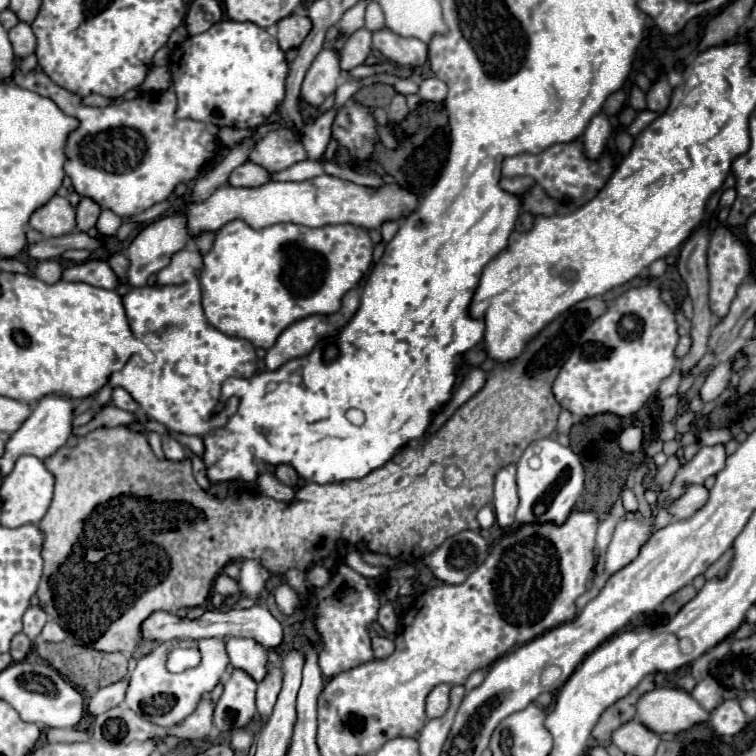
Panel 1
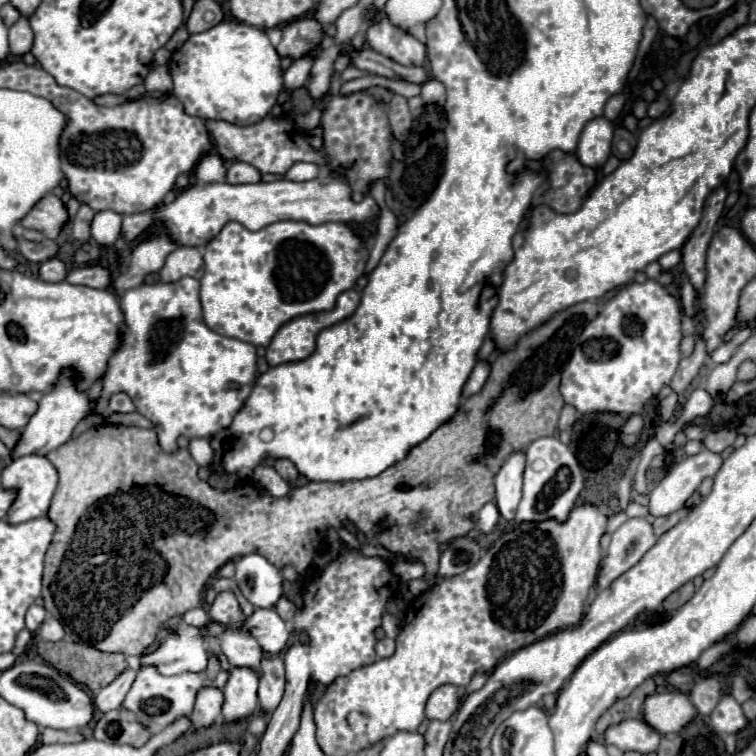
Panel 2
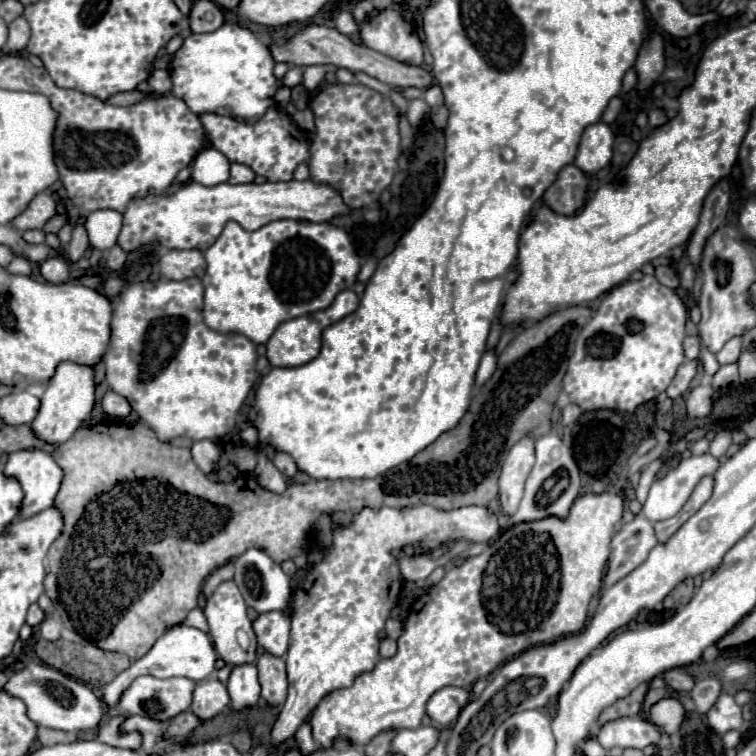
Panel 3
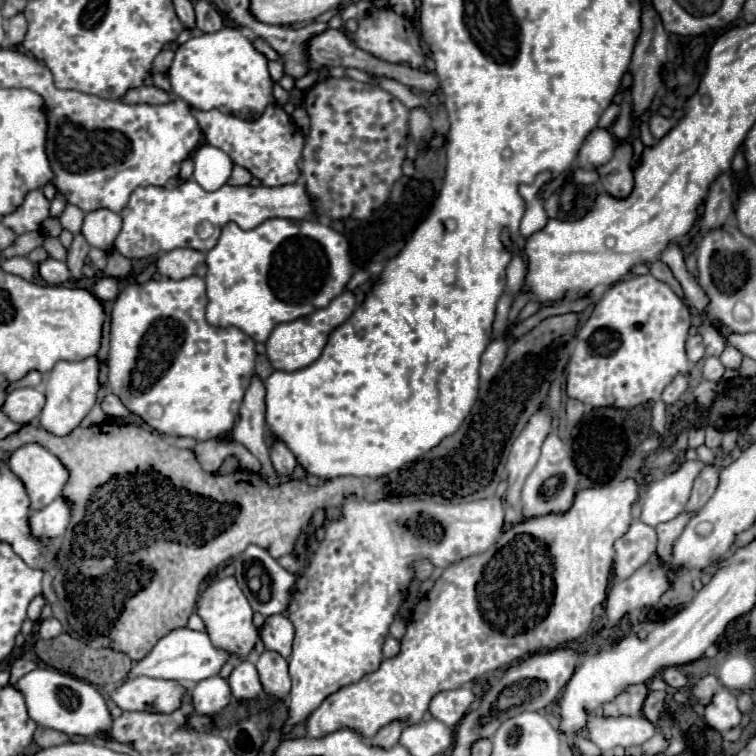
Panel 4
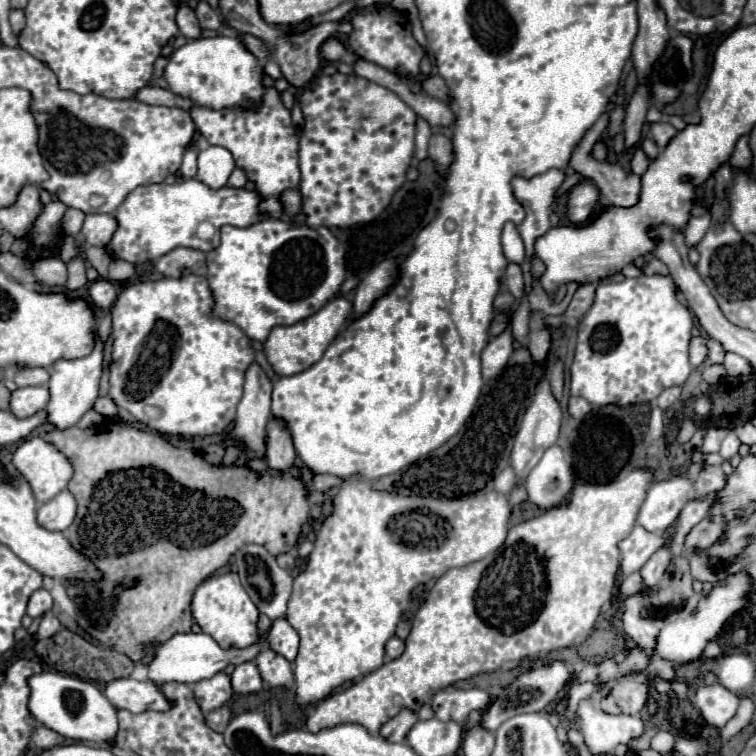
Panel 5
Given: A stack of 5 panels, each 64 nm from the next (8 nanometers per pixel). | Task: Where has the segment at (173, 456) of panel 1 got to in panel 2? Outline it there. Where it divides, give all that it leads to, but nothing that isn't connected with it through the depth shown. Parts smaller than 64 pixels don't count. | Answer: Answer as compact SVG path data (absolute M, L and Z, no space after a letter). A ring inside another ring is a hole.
M182 278L178 282L172 282L172 284L164 284L164 282L158 282L158 284L142 284L138 288L132 288L128 292L124 292L120 296L120 306L124 310L124 320L126 320L126 326L128 326L128 332L122 336L122 344L120 348L116 350L116 354L110 358L108 362L108 370L106 370L106 376L104 376L104 382L102 382L102 396L100 400L94 404L92 412L94 414L106 414L106 404L108 404L108 396L116 394L116 392L126 392L132 402L136 404L136 410L146 416L150 422L154 422L156 426L156 434L158 434L158 442L162 446L164 452L176 452L178 450L178 437L185 436L187 438L211 438L215 434L222 432L224 428L228 428L228 424L232 422L232 418L236 416L236 412L240 410L240 406L244 404L244 400L248 398L248 388L252 388L254 380L256 380L256 352L254 352L254 346L248 344L248 342L242 342L242 340L236 340L236 338L228 338L228 336L222 336L214 330L210 330L204 320L202 320L202 308L200 308L200 282L196 278ZM228 382L238 382L242 388L238 390L232 390L228 388Z

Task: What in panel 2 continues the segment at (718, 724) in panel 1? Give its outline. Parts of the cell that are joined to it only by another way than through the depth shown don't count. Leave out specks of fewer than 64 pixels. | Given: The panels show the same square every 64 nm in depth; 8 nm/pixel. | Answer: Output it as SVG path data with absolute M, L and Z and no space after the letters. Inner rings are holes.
M724 694L722 700L718 702L718 706L710 714L710 726L718 736L736 734L738 730L742 730L746 726L742 706L730 694Z

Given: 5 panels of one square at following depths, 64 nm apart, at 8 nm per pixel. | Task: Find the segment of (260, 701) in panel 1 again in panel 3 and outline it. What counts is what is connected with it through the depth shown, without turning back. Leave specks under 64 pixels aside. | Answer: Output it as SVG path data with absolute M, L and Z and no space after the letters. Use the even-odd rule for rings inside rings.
M264 652L258 658L256 668L258 668L260 686L262 686L260 696L270 706L280 706L284 702L284 696L288 694L288 678L286 678L284 658L278 658L278 656Z

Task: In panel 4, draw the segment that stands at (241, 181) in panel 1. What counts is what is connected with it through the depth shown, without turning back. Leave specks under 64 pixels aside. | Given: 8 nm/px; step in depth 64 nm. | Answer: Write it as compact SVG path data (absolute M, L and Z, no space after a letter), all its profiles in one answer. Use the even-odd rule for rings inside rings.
M234 166L234 170L232 170L232 176L230 176L230 184L232 186L244 186L244 184L250 184L250 180L252 180L252 174L246 170L246 168L242 168L242 166Z

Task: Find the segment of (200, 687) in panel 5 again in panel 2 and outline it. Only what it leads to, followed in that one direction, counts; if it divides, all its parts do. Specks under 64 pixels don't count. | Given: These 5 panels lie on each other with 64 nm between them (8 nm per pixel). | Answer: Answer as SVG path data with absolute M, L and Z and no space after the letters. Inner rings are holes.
M216 686L202 688L196 696L194 712L190 714L192 728L208 728L214 724L214 720L220 716L220 704L222 704L222 692Z

